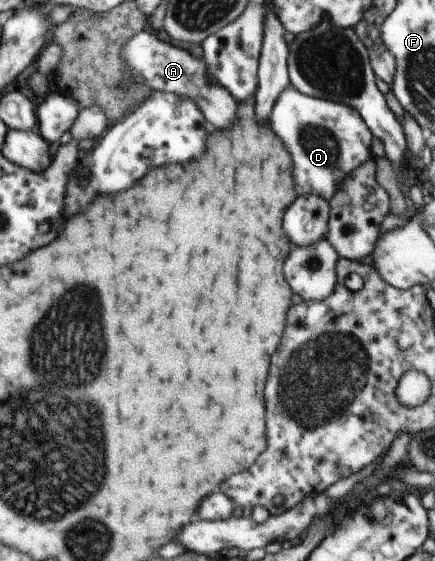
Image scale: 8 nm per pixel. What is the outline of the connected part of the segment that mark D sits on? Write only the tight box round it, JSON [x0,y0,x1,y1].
[271,90,374,201]

